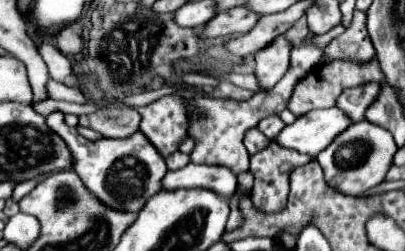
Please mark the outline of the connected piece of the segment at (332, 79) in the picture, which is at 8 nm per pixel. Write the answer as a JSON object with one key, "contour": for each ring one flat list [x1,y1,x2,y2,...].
{"contour":[[373,57,371,61,365,61,365,63,357,63,357,61,331,61,331,63,325,63,325,65,317,65,313,67,293,89,293,95,289,99,289,109,293,111,293,115,301,115,301,113,307,113,311,109,325,109,325,107,333,107,337,97,341,95,343,89,347,87,359,87,359,85,365,85,365,83,371,83,371,81,383,81,385,75,377,63,377,57]]}

